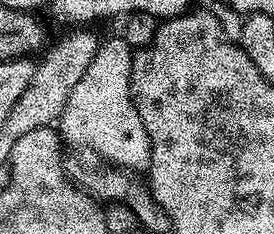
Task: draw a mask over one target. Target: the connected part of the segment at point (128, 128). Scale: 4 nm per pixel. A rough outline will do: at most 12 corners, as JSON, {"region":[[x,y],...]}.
{"region":[[100,42],[57,130],[124,169],[150,164],[129,63]]}

